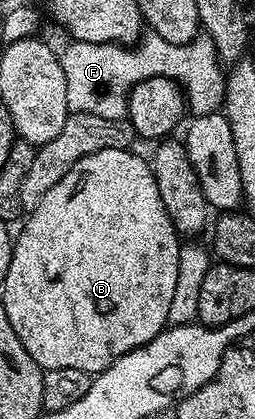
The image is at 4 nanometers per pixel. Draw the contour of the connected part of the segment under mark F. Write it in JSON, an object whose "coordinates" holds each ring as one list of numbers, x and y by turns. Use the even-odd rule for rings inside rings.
{"coordinates":[[151,33,140,37,135,47,83,41,72,41,69,44,60,55,66,77,69,112,123,120,131,87,144,79,158,77,172,78,181,85,186,96,187,110,193,116,219,112,225,104,226,73,216,55,215,44,205,35,194,37,187,44,169,43]]}

